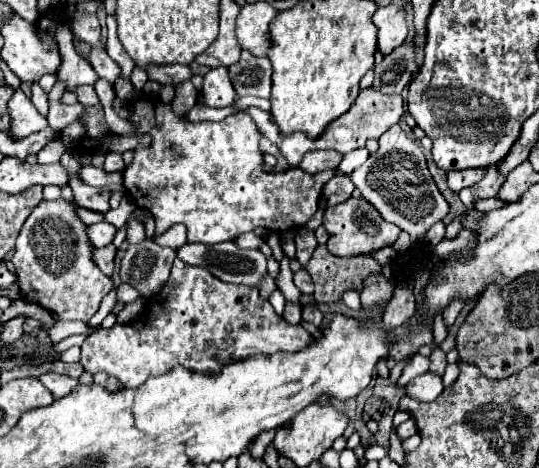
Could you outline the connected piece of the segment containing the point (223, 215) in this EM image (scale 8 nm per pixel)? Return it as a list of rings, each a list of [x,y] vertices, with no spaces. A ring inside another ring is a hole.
[[[139,95],[131,101],[129,109],[129,123],[135,127],[137,137],[147,133],[151,143],[147,147],[135,147],[133,163],[123,171],[123,183],[135,205],[153,213],[157,223],[155,235],[167,231],[175,223],[183,223],[187,227],[189,243],[213,245],[233,241],[241,233],[257,227],[269,231],[299,229],[315,215],[323,185],[337,175],[335,171],[309,175],[299,171],[299,167],[277,175],[266,172],[263,169],[263,154],[259,150],[261,133],[255,127],[255,121],[243,113],[233,113],[219,123],[191,123],[185,115],[175,115],[171,105],[157,101],[155,95]]]

